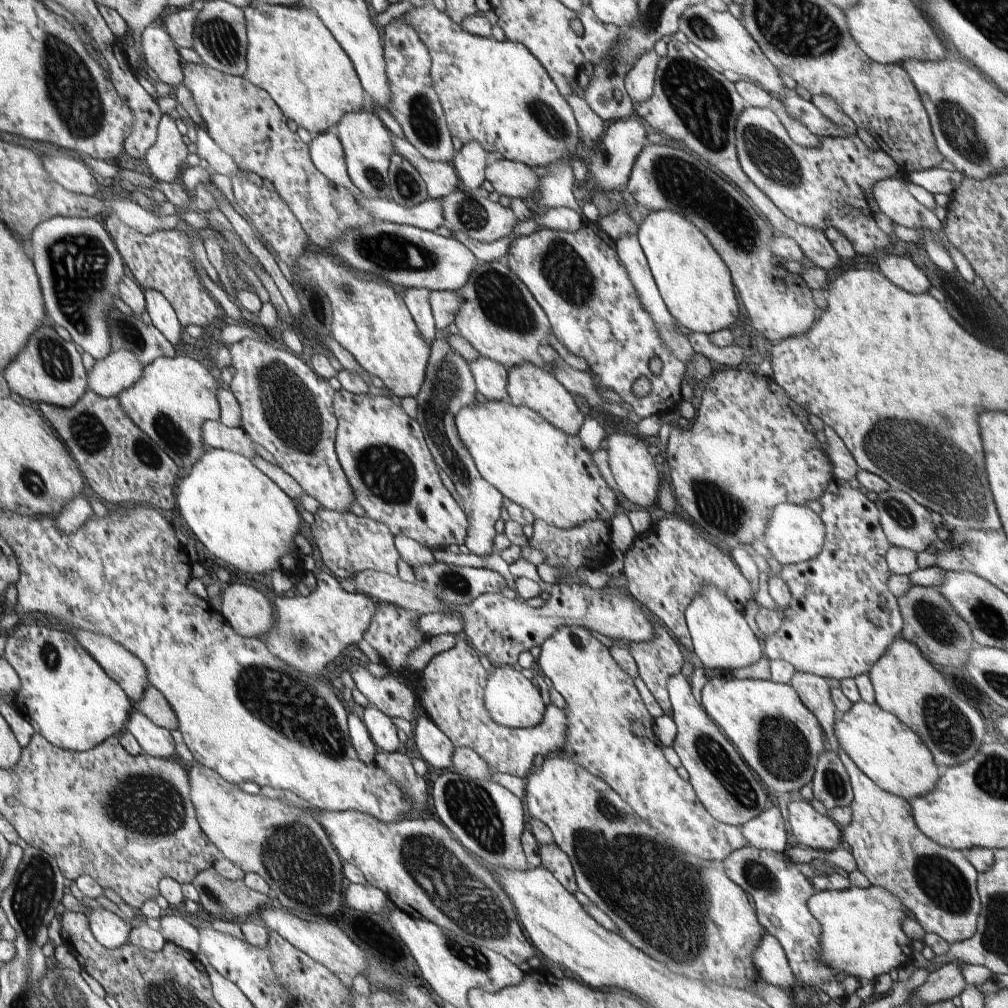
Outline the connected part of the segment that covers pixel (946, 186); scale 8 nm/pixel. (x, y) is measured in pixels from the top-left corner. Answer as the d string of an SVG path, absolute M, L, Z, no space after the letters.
M934 167L925 171L903 174L903 178L910 183L926 188L932 194L940 192L951 195L960 186L964 176L956 170L948 171Z

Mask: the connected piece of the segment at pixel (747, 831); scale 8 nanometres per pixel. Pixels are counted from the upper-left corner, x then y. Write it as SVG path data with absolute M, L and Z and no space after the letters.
M777 803L772 807L753 818L750 822L740 827L744 838L747 838L748 846L756 847L760 850L770 851L772 853L784 853L788 846L788 833L790 832L788 822L782 817L782 812Z

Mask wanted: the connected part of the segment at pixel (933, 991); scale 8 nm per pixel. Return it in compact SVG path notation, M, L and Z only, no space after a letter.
M952 961L931 972L926 982L914 992L917 999L921 1003L930 1004L960 996L967 984L963 977L963 964L968 963Z

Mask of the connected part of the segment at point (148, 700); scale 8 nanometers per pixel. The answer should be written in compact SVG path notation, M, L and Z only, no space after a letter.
M148 685L146 693L137 703L138 711L145 714L154 724L173 731L179 728L179 722L173 706L154 685Z

